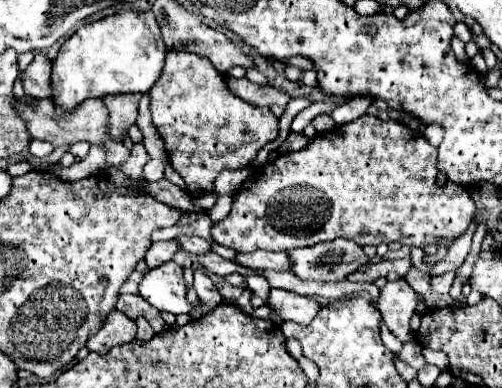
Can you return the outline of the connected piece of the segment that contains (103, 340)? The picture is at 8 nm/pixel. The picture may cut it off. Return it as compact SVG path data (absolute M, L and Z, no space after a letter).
M113 310L103 320L103 326L89 336L87 348L97 354L107 354L113 346L131 342L135 338L135 330L137 326L133 320L125 318L125 314L121 314L119 310Z

